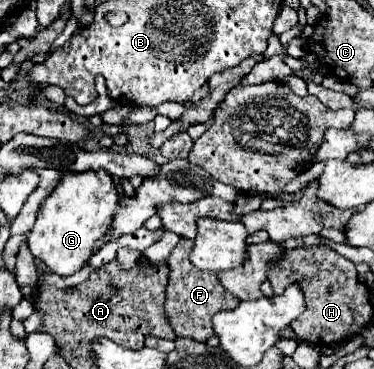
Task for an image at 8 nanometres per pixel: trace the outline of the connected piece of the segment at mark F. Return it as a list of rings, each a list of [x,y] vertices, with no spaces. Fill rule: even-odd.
[[[180,239],[180,243],[174,247],[174,251],[168,257],[170,267],[170,281],[166,289],[166,319],[170,327],[174,329],[176,337],[190,337],[194,341],[208,341],[214,335],[212,329],[212,317],[220,311],[236,309],[240,299],[236,295],[228,293],[222,285],[216,273],[212,271],[200,271],[190,261],[192,253],[192,239]]]

